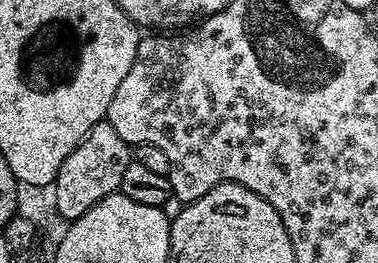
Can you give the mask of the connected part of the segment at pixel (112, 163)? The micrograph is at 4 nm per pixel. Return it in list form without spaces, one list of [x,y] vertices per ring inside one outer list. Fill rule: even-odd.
[[[105,121],[93,125],[93,129],[89,129],[89,133],[76,145],[73,153],[69,153],[69,157],[65,157],[65,165],[61,165],[61,169],[57,173],[54,181],[56,187],[55,215],[63,218],[64,221],[70,221],[89,213],[89,209],[93,209],[93,205],[97,205],[97,201],[119,191],[121,177],[125,177],[125,169],[132,161],[132,148],[117,134],[117,129],[113,129],[113,125],[109,125]]]

